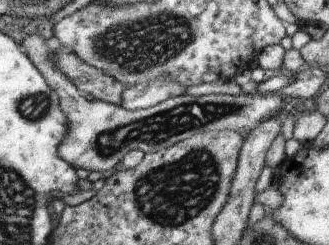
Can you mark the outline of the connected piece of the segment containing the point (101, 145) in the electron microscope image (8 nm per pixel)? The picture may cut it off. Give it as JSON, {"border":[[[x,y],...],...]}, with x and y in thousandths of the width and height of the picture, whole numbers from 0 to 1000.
{"border":[[[76,131],[61,167],[88,208],[85,237],[112,269],[149,355],[182,396],[182,433],[204,473],[210,543],[188,571],[179,633],[231,694],[313,698],[322,710],[365,678],[392,616],[419,608],[444,624],[495,616],[578,559],[638,535],[714,531],[748,547],[799,490],[848,469],[863,445],[860,396],[848,380],[726,392],[696,384],[635,384],[587,396],[574,388],[520,392],[477,429],[395,457],[359,429],[271,412],[252,396],[207,314],[173,290],[152,253],[152,224],[170,204],[167,167],[112,151],[100,131]]]}

